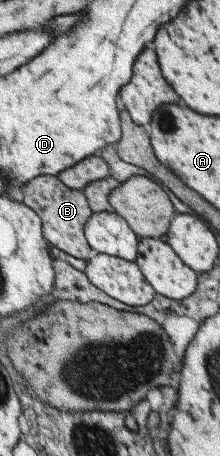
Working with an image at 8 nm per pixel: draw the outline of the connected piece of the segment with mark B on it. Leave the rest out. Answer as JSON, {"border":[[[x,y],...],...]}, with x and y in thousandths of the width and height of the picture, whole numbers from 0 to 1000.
{"border":[[[186,384],[100,412],[105,443],[132,450],[200,482],[200,515],[241,535],[241,546],[286,548],[295,555],[386,572],[432,561],[432,548],[405,535],[386,513],[386,493],[427,471],[418,450],[377,417],[314,412],[264,384]]]}

